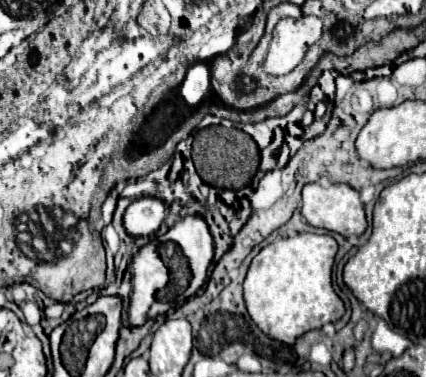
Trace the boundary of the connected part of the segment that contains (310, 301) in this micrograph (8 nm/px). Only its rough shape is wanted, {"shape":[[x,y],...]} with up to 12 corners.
{"shape":[[276,238],[244,280],[250,318],[294,344],[336,322],[338,244]]}

